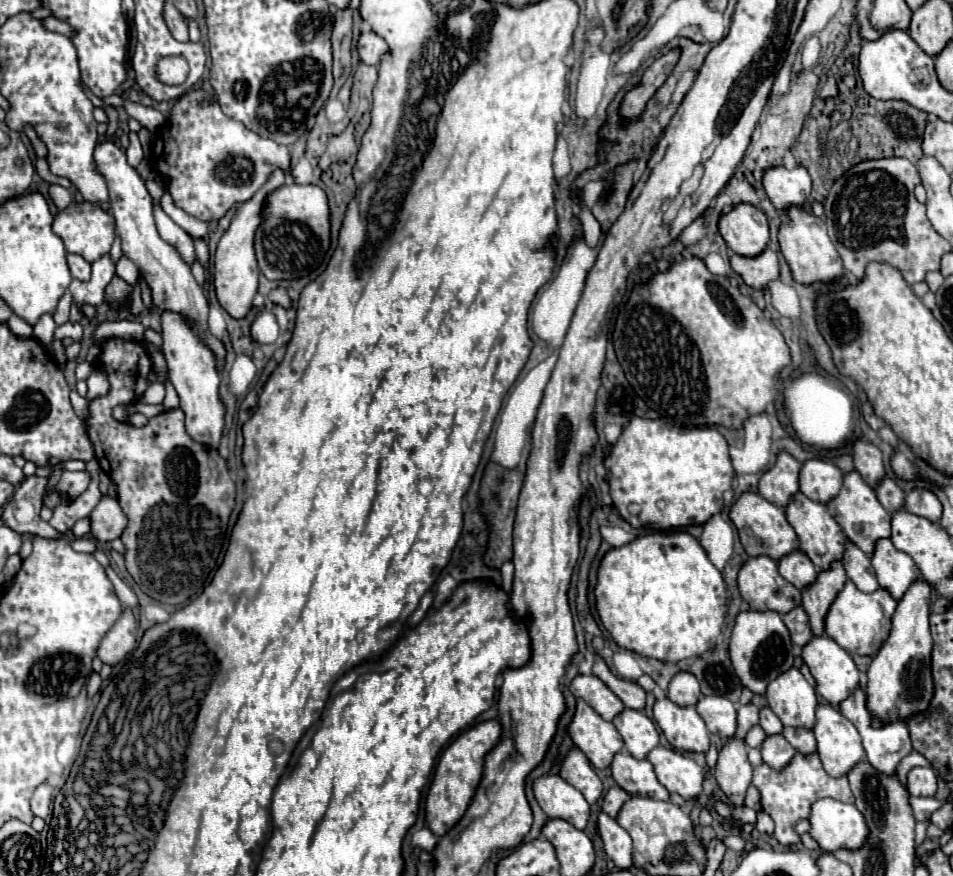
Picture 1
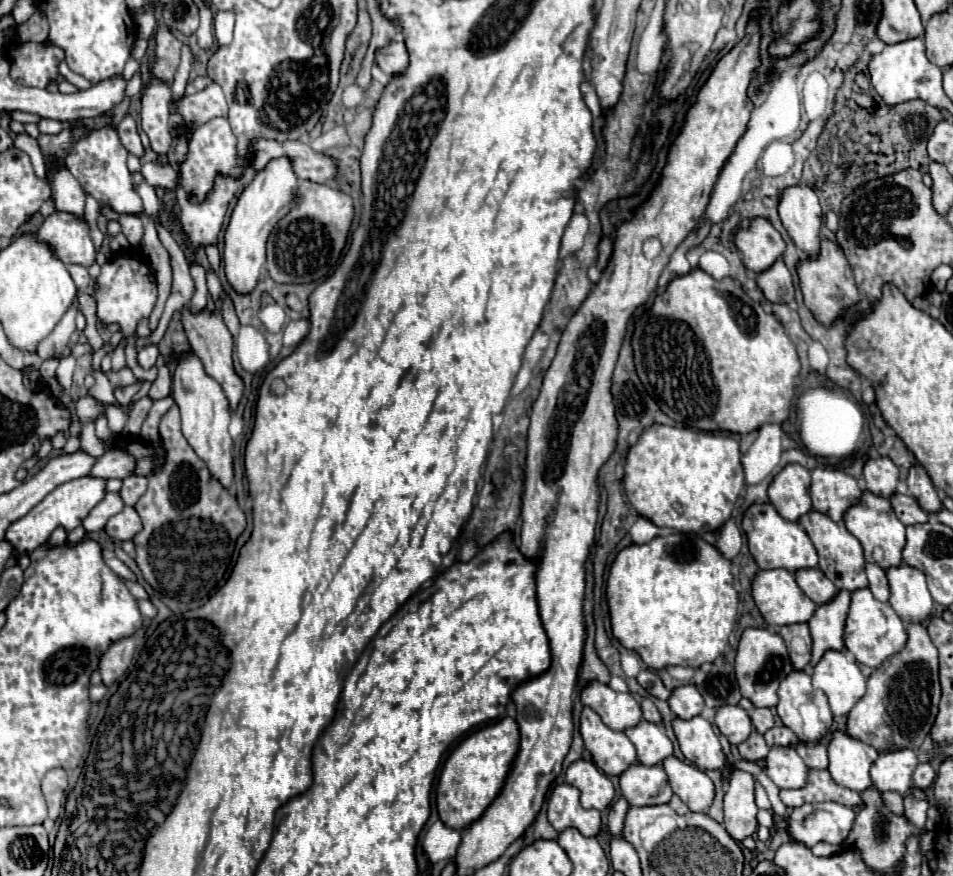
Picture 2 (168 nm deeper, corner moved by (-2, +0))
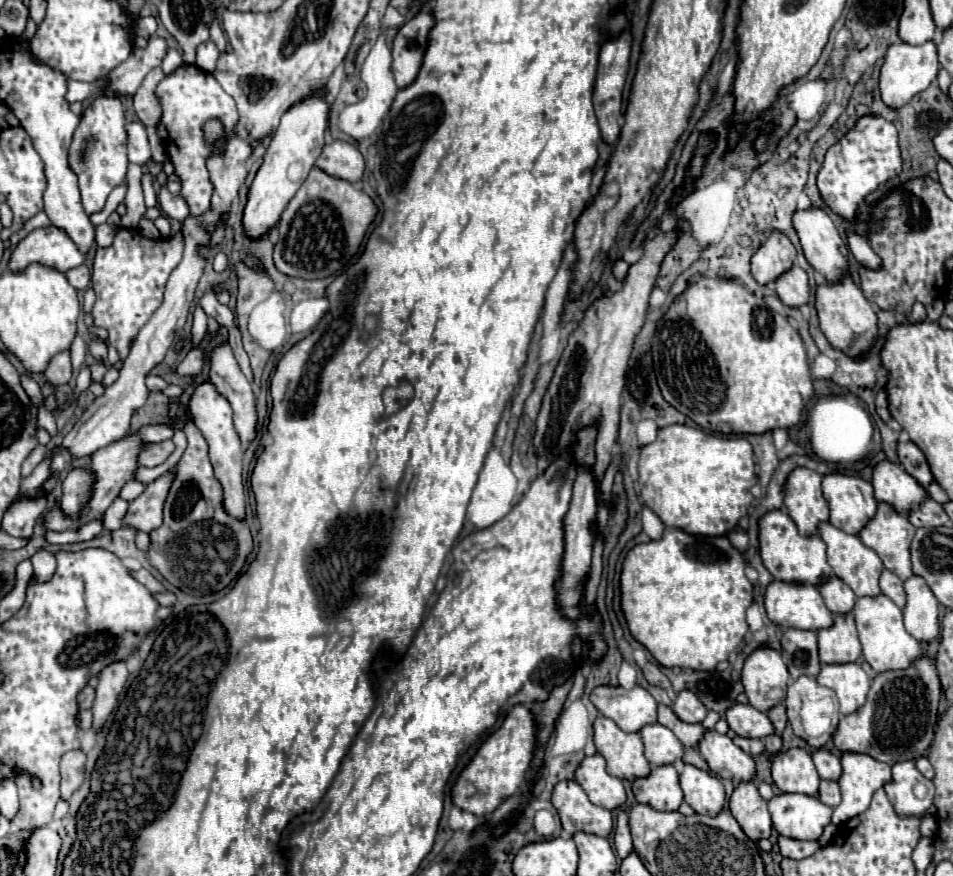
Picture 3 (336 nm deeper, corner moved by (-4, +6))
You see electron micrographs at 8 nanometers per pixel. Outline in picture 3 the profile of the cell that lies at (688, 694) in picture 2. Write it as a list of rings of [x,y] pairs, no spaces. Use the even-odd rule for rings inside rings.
[[[680,692],[674,700],[674,714],[688,724],[698,724],[706,718],[706,708],[704,704],[700,704],[700,700],[696,700],[696,696],[692,696],[692,692]]]

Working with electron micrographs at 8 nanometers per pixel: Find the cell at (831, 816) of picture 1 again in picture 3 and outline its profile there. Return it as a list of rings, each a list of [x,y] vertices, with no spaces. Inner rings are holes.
[[[778,794],[768,802],[774,830],[796,840],[818,840],[830,824],[832,808],[804,794]]]

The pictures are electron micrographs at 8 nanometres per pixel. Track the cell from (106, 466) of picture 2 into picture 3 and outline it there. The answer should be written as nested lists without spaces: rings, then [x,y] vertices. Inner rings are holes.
[[[172,440],[160,442],[160,444],[150,444],[148,448],[144,448],[144,452],[140,452],[140,464],[142,466],[158,466],[172,452],[174,452],[174,442]]]

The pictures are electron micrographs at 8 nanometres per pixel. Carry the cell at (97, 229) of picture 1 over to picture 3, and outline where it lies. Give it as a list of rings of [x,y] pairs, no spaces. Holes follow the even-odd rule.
[[[48,226],[32,230],[18,242],[8,260],[8,270],[22,272],[30,264],[42,264],[64,274],[70,268],[84,264],[84,254],[76,244],[72,244],[72,240],[68,240],[66,232],[60,232],[56,226]]]

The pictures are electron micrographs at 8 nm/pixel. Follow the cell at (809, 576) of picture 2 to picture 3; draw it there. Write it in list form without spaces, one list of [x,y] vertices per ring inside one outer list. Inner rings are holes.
[[[832,576],[828,578],[828,582],[824,582],[822,586],[818,586],[824,604],[828,606],[828,610],[834,616],[844,616],[850,614],[854,604],[856,604],[856,594],[852,592],[852,588],[848,588],[848,584],[840,582],[840,578]]]

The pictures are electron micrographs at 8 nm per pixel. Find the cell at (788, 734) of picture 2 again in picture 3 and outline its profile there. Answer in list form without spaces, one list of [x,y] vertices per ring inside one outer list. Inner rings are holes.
[[[772,734],[772,736],[766,736],[764,738],[764,746],[766,746],[766,752],[768,754],[778,754],[782,750],[782,738],[778,734]]]

